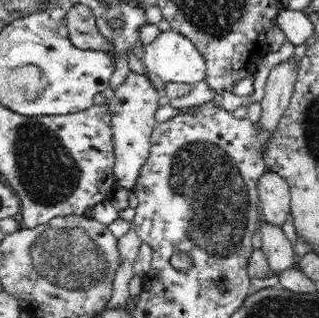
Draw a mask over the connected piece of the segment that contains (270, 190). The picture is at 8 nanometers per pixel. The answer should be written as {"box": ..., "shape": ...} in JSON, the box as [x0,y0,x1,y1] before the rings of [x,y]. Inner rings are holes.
{"box":[258,170,291,229],"shape":[[[268,170],[259,179],[258,191],[262,222],[282,229],[291,214],[290,186]]]}

